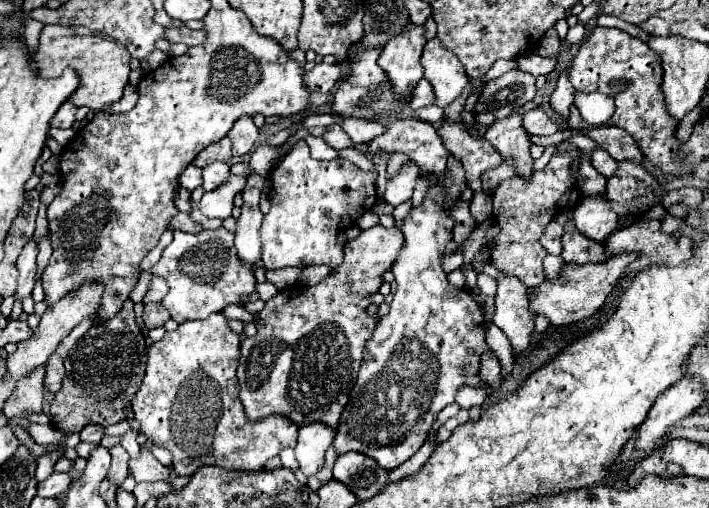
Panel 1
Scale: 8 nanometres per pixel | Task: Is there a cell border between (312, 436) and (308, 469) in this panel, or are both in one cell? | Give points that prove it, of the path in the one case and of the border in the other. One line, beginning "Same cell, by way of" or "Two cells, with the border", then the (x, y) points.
Same cell, by way of (311, 453)

